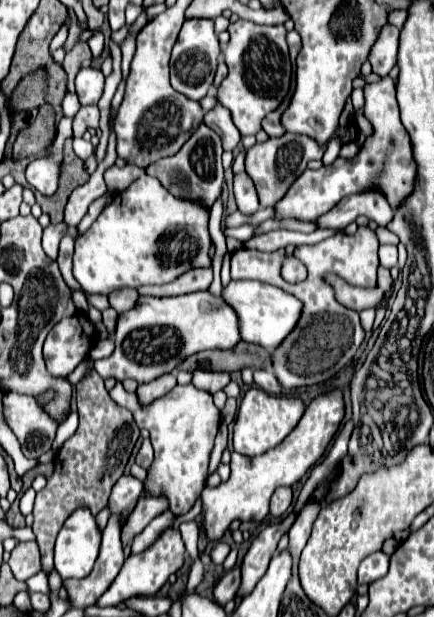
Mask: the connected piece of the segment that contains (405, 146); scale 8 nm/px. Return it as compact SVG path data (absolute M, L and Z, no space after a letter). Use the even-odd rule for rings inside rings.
M389 76L382 77L378 83L366 85L364 95L364 117L372 123L374 133L366 139L354 159L338 157L332 165L324 165L316 171L306 169L288 189L284 199L276 205L276 217L296 217L302 221L314 221L322 213L330 211L346 195L362 193L366 189L382 191L392 209L398 209L410 197L416 179L416 163L412 155L410 135L406 127L402 127L398 121L395 81Z

